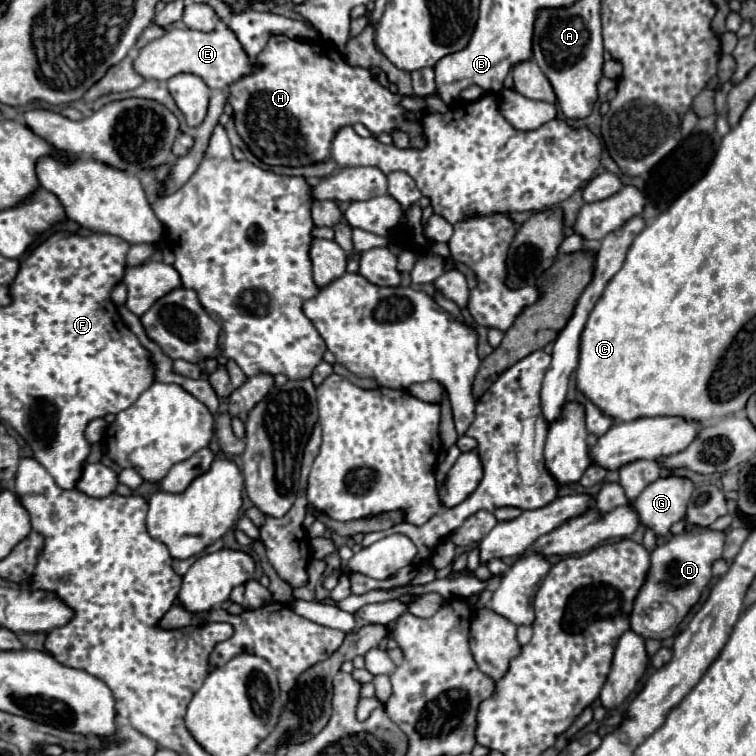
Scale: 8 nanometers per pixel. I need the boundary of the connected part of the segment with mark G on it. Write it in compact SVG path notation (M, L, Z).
M669 475L669 477L659 477L657 481L649 483L641 495L635 499L635 509L641 517L641 523L649 529L655 531L655 535L667 535L669 527L677 521L681 521L685 517L687 511L687 503L689 497L693 493L693 481L689 477L681 477L681 475Z

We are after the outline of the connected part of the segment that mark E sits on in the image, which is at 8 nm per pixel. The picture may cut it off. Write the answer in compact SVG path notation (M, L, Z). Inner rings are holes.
M219 23L217 29L209 33L193 29L165 31L163 37L147 43L135 59L135 71L145 79L153 77L159 81L167 81L177 73L193 73L199 75L211 89L225 89L237 83L241 77L259 71L261 67L261 63L245 55L245 49L241 47L239 39L233 35L233 31L229 31L229 27L225 27L225 23Z

